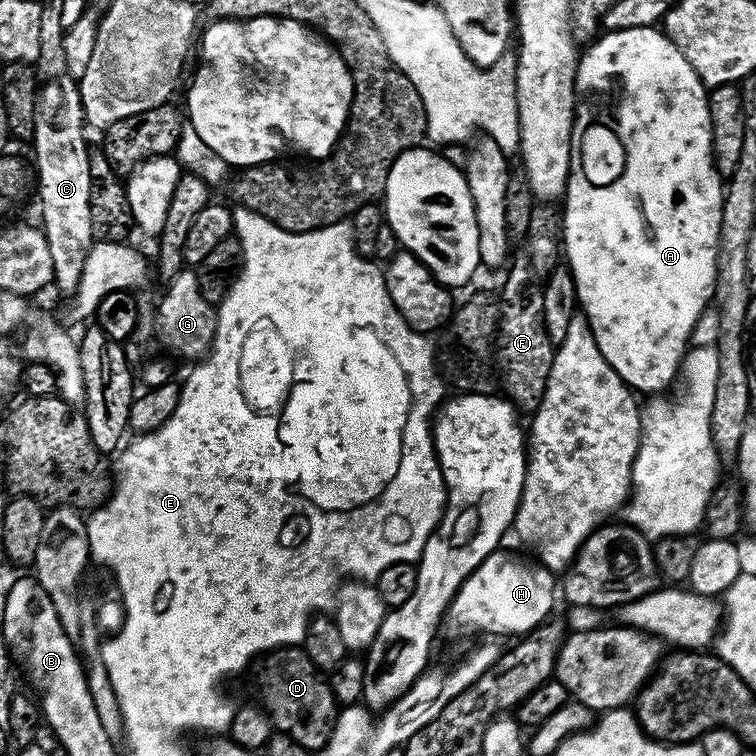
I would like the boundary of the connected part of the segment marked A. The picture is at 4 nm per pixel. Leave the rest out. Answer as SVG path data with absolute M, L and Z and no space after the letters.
M642 27L642 28L624 28L616 31L605 31L605 36L601 38L597 44L592 44L588 49L583 49L582 55L579 57L576 65L576 116L572 119L572 143L575 145L575 155L572 157L570 166L568 167L568 186L566 195L563 197L562 205L562 252L566 257L567 267L572 270L572 277L576 283L576 299L579 307L582 309L583 315L588 318L588 325L592 328L592 336L596 339L596 345L600 353L606 358L606 362L610 362L610 366L623 378L628 387L637 393L643 392L664 392L672 384L672 379L677 378L682 368L682 361L685 353L688 352L690 345L691 332L695 328L701 315L705 309L709 307L710 301L714 296L714 255L718 250L718 242L720 240L720 223L722 222L722 206L724 205L724 189L722 177L716 171L716 165L712 163L712 115L708 109L709 93L706 86L698 78L698 74L694 70L694 66L690 66L690 62L686 62L684 55L678 50L678 46L674 44L670 37L665 36L659 27Z

